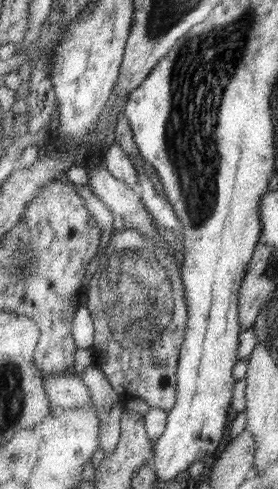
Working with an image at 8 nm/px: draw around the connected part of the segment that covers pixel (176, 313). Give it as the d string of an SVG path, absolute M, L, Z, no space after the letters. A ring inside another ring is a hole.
M135 229L120 230L113 234L86 290L87 305L94 317L96 340L91 349L96 366L105 372L111 386L118 391L124 402L138 398L150 407L168 411L177 405L178 364L189 317L181 266L174 260L166 248L148 236Z

